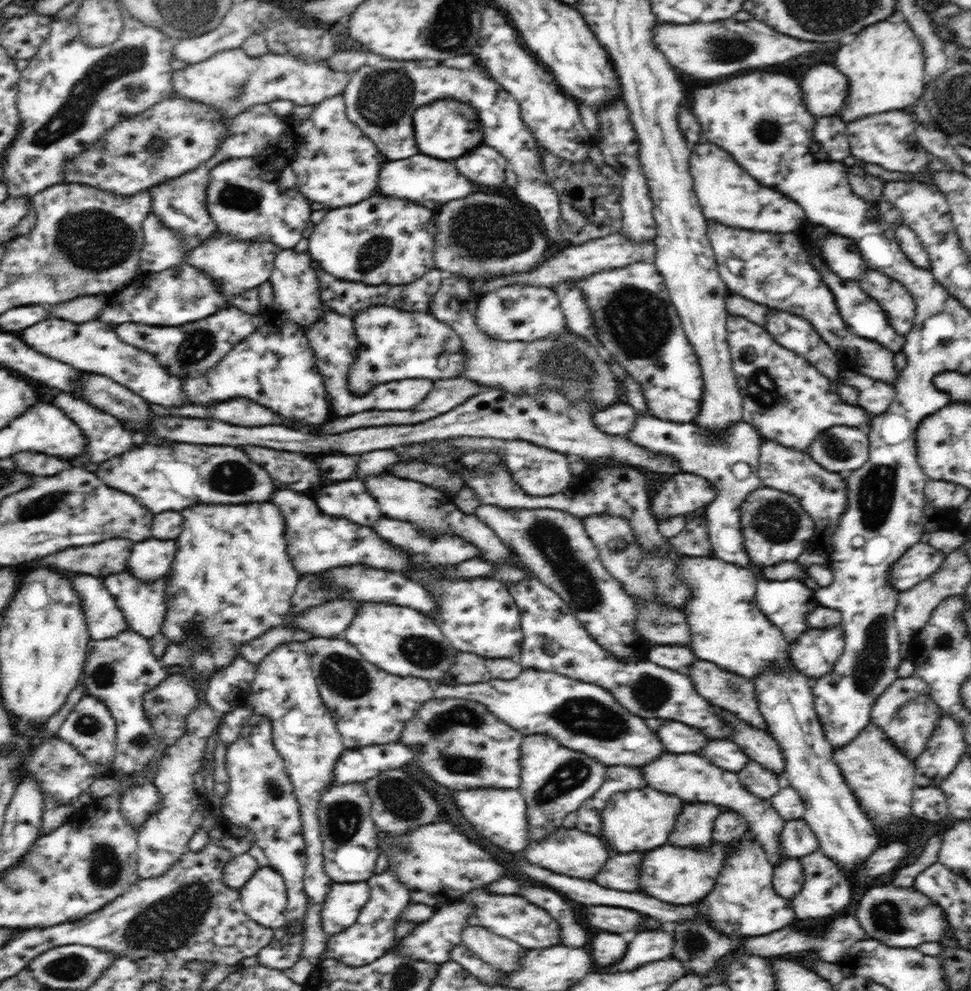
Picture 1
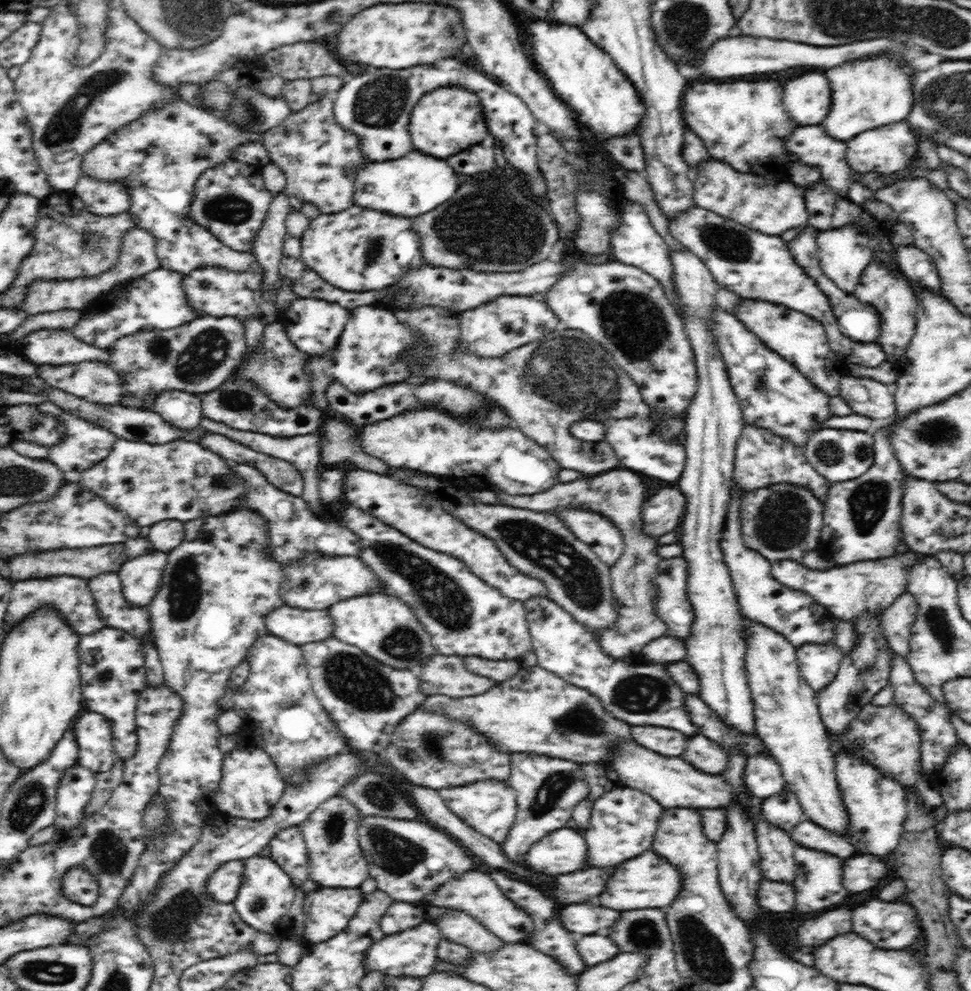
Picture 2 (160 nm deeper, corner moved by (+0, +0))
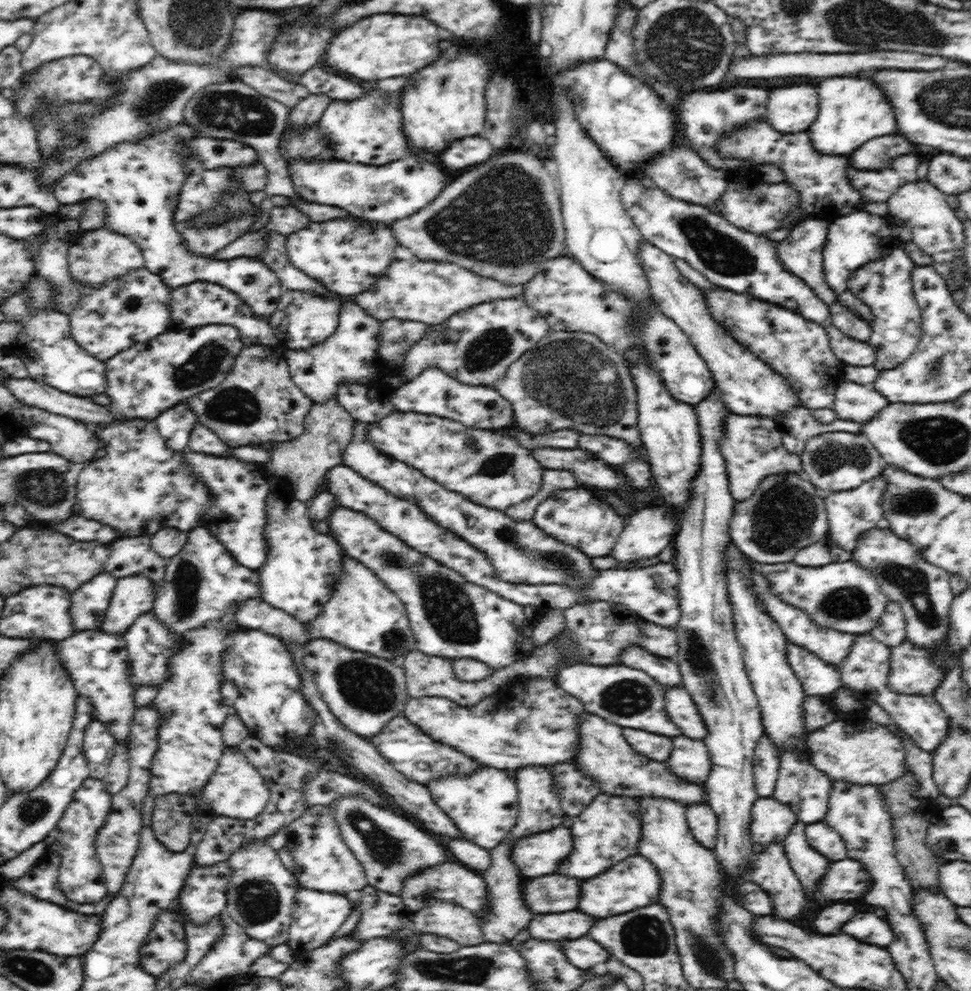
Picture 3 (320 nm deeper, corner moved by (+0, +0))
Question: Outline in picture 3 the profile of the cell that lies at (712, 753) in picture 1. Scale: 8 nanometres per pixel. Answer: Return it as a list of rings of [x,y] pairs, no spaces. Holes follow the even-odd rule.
[[[682,735],[672,738],[672,750],[665,763],[674,774],[696,784],[707,779],[711,767],[708,747],[704,741]]]

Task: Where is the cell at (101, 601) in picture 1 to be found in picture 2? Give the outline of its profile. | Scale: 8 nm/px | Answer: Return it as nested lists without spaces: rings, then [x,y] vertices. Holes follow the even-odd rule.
[[[52,576],[52,578],[46,577],[38,580],[18,580],[13,583],[5,616],[7,629],[16,626],[24,618],[28,618],[28,614],[38,610],[40,606],[49,606],[59,612],[65,618],[65,622],[70,625],[70,628],[80,635],[87,635],[108,627],[96,608],[87,585],[87,579],[78,576],[76,578],[74,576]]]

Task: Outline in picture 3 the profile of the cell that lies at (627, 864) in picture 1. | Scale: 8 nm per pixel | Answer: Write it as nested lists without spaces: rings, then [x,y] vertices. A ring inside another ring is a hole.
[[[552,874],[530,880],[524,886],[524,902],[534,914],[554,914],[574,910],[580,894],[580,880]]]

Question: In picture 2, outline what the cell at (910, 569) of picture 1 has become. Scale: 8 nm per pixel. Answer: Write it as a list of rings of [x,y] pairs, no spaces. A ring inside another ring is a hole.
[[[908,550],[888,558],[835,565],[822,570],[806,568],[799,561],[781,560],[771,563],[771,573],[780,584],[812,596],[815,602],[826,608],[831,618],[852,623],[860,616],[884,612],[898,596],[906,593],[907,568],[922,557],[928,555]]]

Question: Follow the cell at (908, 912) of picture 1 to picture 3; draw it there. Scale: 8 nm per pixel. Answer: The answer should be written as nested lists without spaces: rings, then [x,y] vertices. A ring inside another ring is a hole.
[[[872,911],[856,914],[850,922],[842,926],[842,932],[846,932],[848,936],[854,936],[856,940],[874,944],[874,946],[888,946],[894,940],[888,920],[885,917],[878,917]]]

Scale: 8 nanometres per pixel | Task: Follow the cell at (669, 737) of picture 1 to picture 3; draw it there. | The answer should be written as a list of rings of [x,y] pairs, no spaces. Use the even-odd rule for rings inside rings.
[[[622,728],[628,744],[642,756],[654,762],[666,762],[672,750],[672,737],[652,734],[636,728]]]

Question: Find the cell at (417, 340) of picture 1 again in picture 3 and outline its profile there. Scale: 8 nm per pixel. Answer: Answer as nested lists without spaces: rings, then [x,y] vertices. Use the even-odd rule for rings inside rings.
[[[344,302],[340,309],[336,330],[317,345],[304,350],[288,349],[283,355],[286,359],[291,380],[314,403],[326,403],[342,384],[369,384],[378,374],[379,330],[381,324],[377,318],[372,318],[356,303]]]

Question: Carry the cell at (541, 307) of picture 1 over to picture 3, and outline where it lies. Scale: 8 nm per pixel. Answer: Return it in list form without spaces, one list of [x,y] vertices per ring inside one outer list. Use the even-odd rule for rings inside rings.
[[[520,298],[477,304],[453,314],[440,324],[429,325],[425,335],[405,352],[404,372],[396,371],[406,383],[418,378],[423,370],[432,366],[442,369],[462,385],[492,387],[504,379],[510,364],[527,350],[537,347],[538,341],[549,331],[543,315],[539,315]],[[444,330],[454,330],[455,338],[444,339]]]

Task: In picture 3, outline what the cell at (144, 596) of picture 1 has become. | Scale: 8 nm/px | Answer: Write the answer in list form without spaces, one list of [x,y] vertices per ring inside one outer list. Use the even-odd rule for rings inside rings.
[[[107,572],[81,584],[70,595],[70,616],[75,632],[96,629],[107,616],[117,579]]]

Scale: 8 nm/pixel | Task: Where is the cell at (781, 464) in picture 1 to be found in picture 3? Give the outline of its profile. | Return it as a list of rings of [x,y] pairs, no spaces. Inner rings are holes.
[[[728,414],[724,420],[724,432],[720,439],[720,455],[726,461],[730,494],[737,501],[752,496],[764,478],[787,472],[797,473],[802,466],[800,455],[788,453],[784,449],[775,420],[762,416]]]

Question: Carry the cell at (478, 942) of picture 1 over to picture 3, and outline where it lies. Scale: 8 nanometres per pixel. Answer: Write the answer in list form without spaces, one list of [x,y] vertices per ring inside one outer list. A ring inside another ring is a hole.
[[[436,900],[415,911],[413,920],[416,932],[448,938],[461,947],[486,943],[476,915],[456,904]]]

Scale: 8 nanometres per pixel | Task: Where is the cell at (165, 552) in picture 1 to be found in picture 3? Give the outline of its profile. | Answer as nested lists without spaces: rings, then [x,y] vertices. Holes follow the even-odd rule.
[[[145,576],[118,578],[110,599],[107,616],[97,628],[108,634],[123,634],[141,614],[152,610],[156,591]]]

